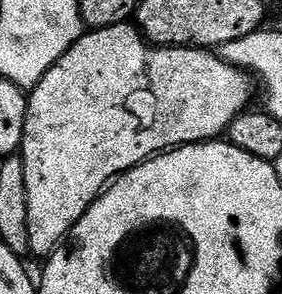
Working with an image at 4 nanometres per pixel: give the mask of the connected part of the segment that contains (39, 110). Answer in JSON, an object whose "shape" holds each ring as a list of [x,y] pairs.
{"shape":[[[119,22],[116,26],[107,26],[101,30],[89,29],[64,53],[62,60],[58,60],[58,64],[54,64],[54,68],[50,68],[50,72],[42,76],[40,83],[32,87],[28,94],[26,128],[18,154],[23,158],[26,168],[26,224],[30,228],[32,254],[44,260],[54,253],[74,228],[74,224],[78,224],[80,217],[96,203],[109,183],[119,178],[123,171],[133,170],[139,163],[147,162],[149,158],[161,153],[162,148],[179,148],[191,146],[193,142],[219,139],[227,131],[228,125],[249,109],[252,86],[254,87],[254,79],[248,71],[231,66],[219,53],[211,49],[194,46],[153,46],[135,25],[128,22]]]}

